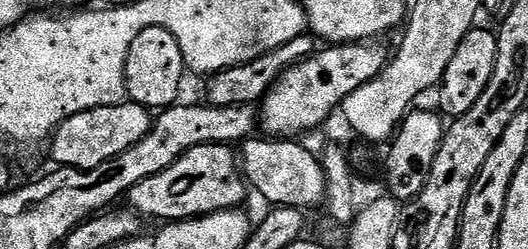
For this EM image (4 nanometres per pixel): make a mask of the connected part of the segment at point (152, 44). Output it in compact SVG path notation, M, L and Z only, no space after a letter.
M147 28L135 36L135 44L127 52L125 92L128 101L138 102L150 112L160 112L176 103L181 94L181 81L187 77L179 40L167 28Z

